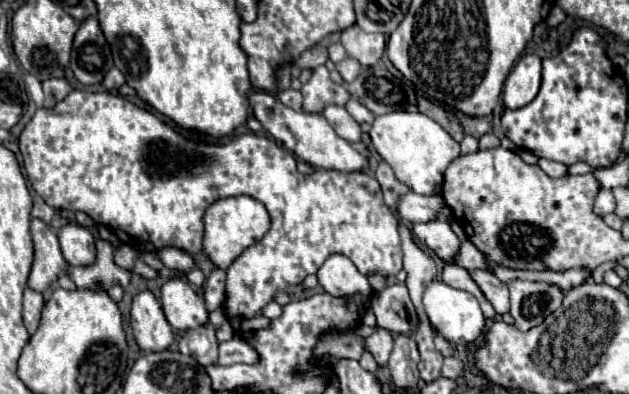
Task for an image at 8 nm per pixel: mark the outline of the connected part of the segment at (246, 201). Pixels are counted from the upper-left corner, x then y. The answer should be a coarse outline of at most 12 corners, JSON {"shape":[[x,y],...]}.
{"shape":[[252,196],[216,200],[204,216],[204,254],[226,270],[270,230]]}

